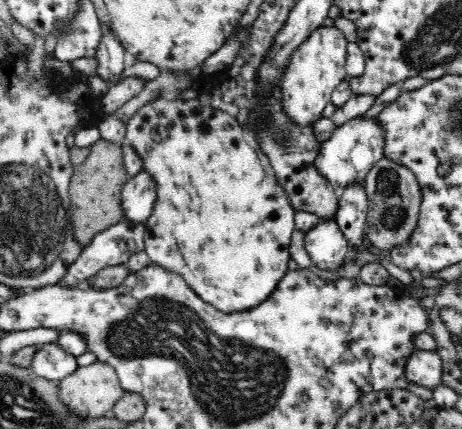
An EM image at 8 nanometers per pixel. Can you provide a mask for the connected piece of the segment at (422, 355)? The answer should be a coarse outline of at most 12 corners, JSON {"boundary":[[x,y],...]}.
{"boundary":[[414,349],[405,364],[409,381],[428,389],[441,381],[441,357]]}

